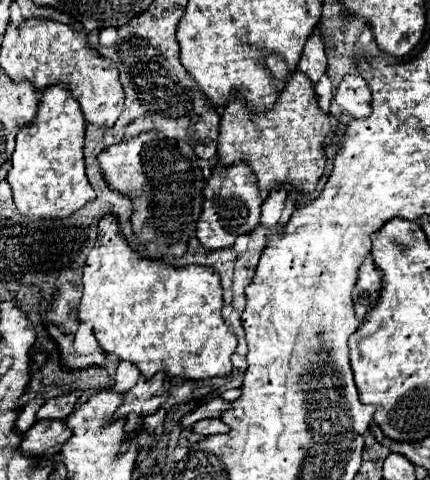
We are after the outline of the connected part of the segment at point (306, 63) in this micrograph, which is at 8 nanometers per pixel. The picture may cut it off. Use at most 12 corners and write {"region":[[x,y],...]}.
{"region":[[318,29],[304,45],[298,71],[312,83],[326,73]]}

